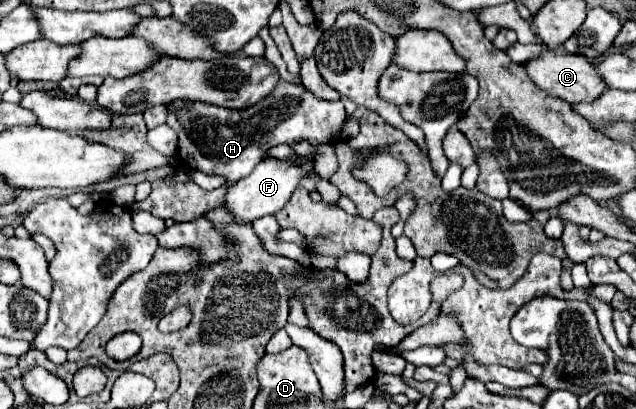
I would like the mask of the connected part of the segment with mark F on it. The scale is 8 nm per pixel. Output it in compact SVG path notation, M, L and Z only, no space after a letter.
M294 156L290 160L276 160L276 158L264 158L256 170L252 170L250 176L242 178L240 182L234 182L228 192L226 192L226 212L242 224L254 222L256 218L262 216L270 216L276 214L292 196L292 192L296 190L300 178L308 176L308 172L312 170L312 162L308 162L302 156Z

